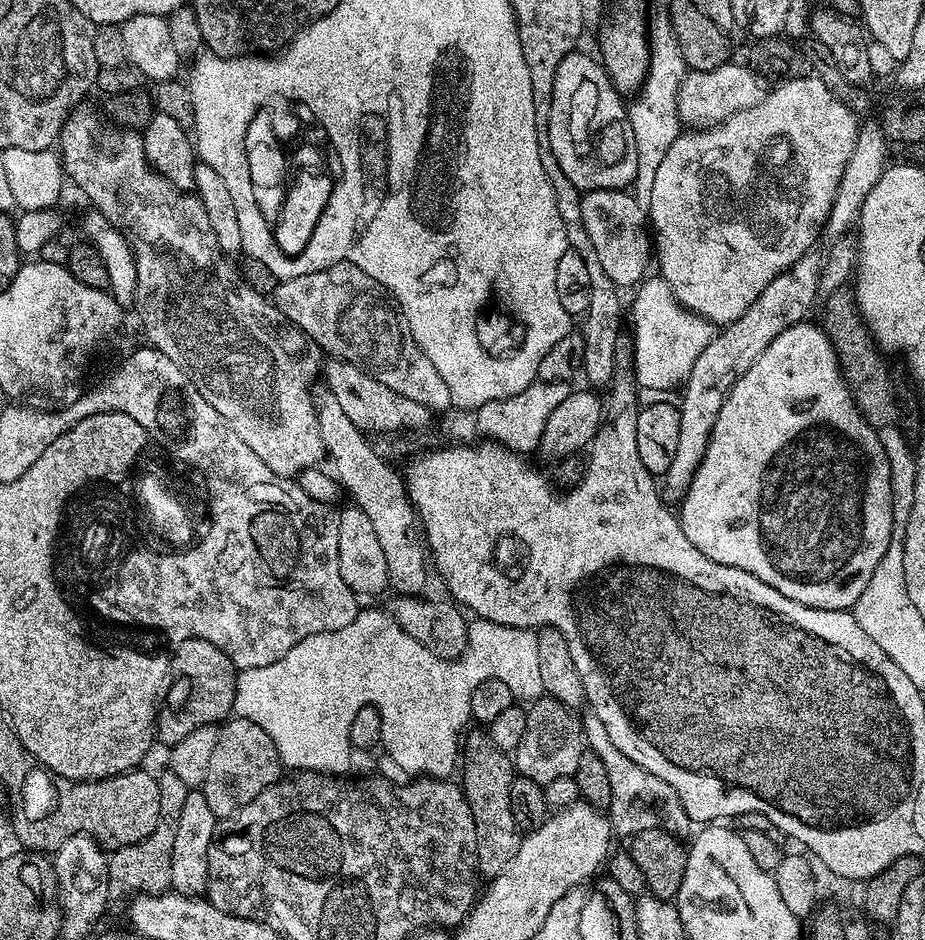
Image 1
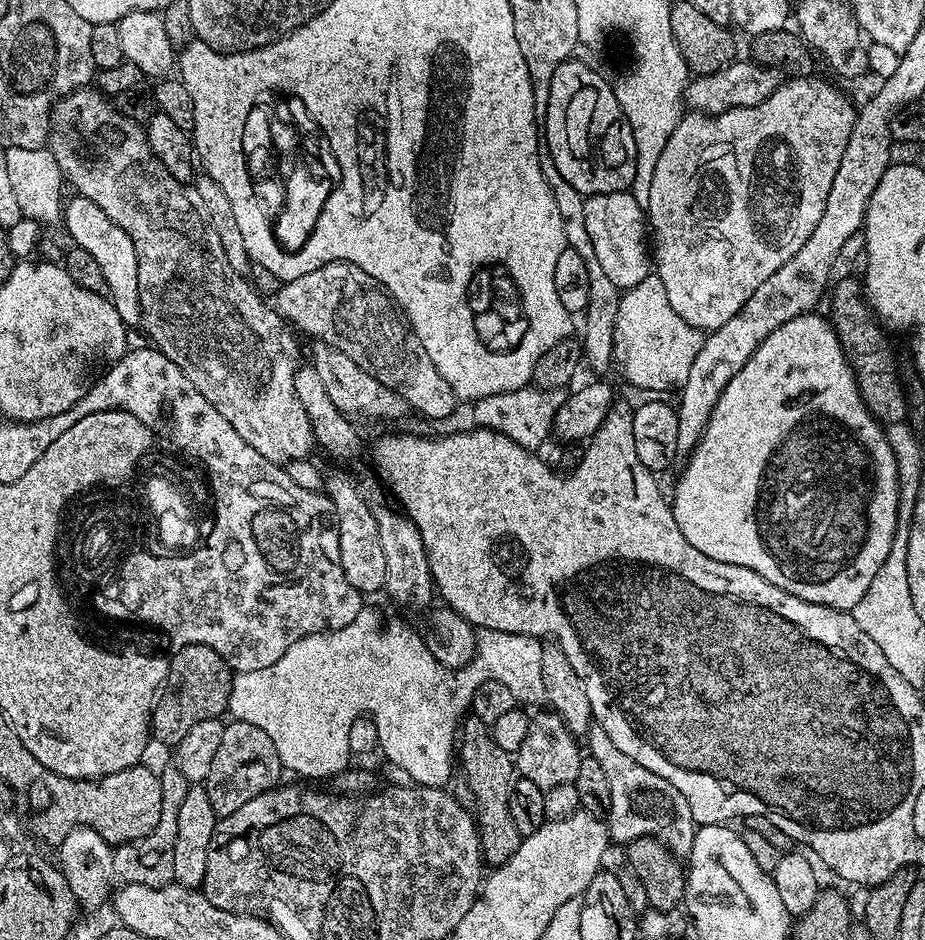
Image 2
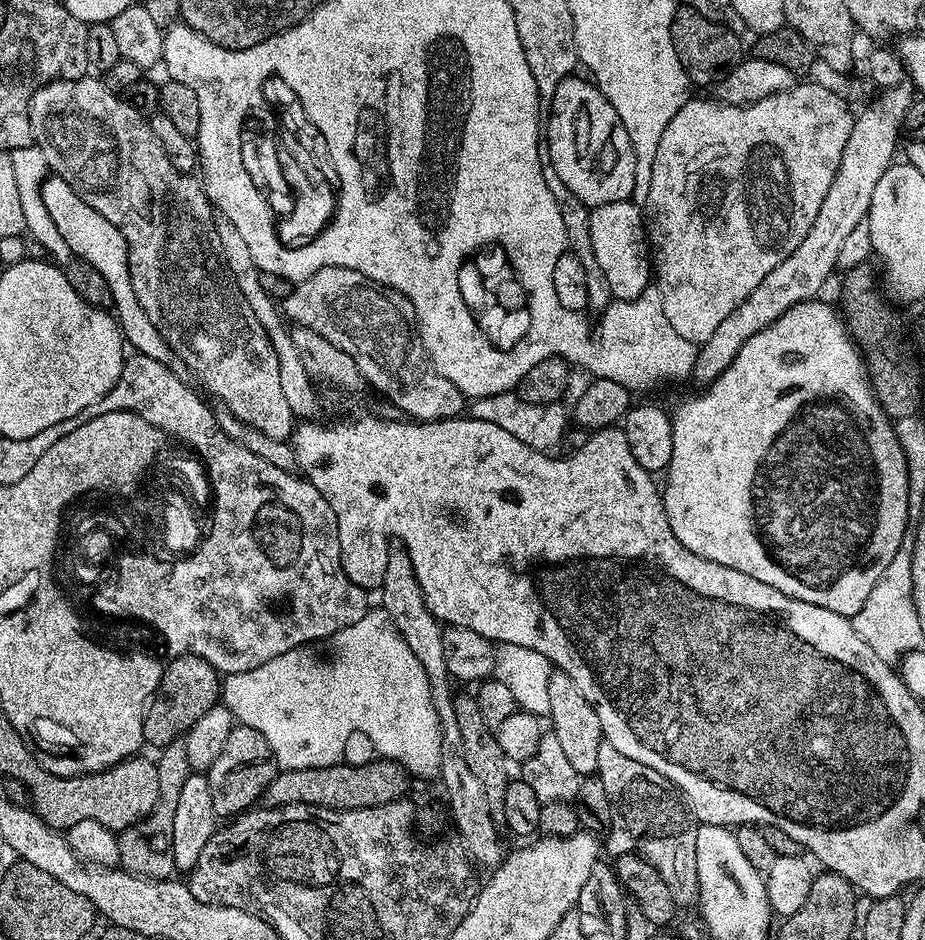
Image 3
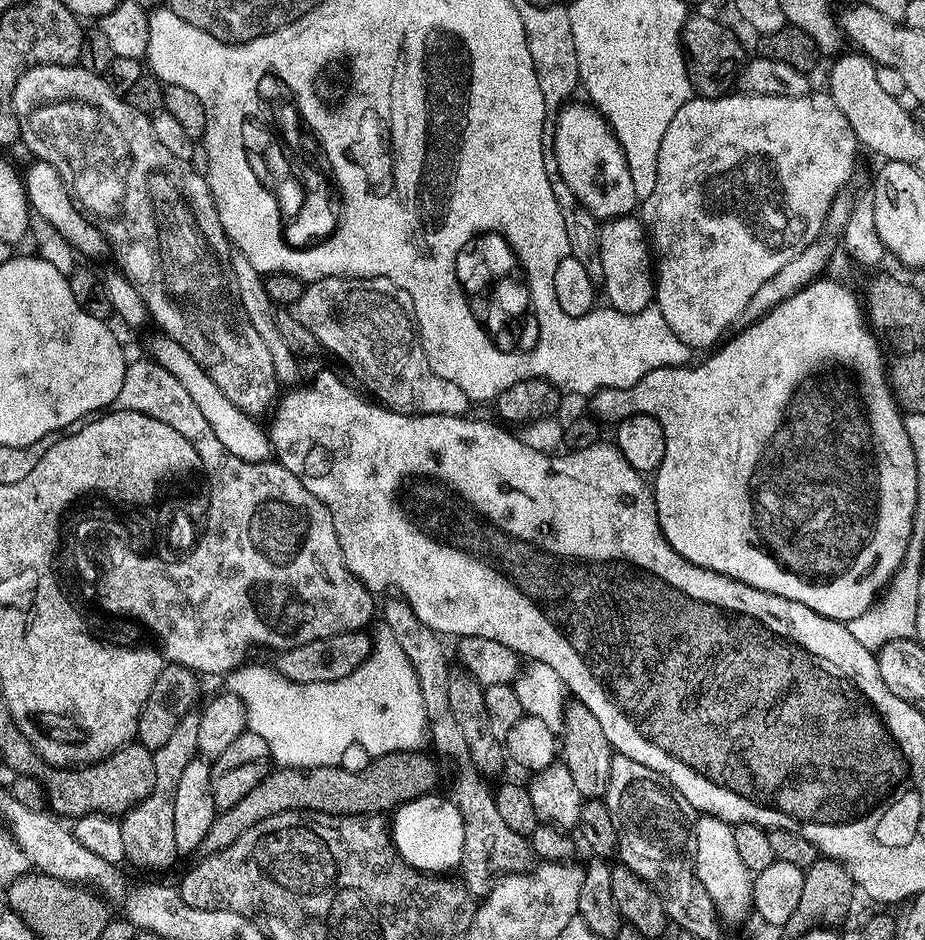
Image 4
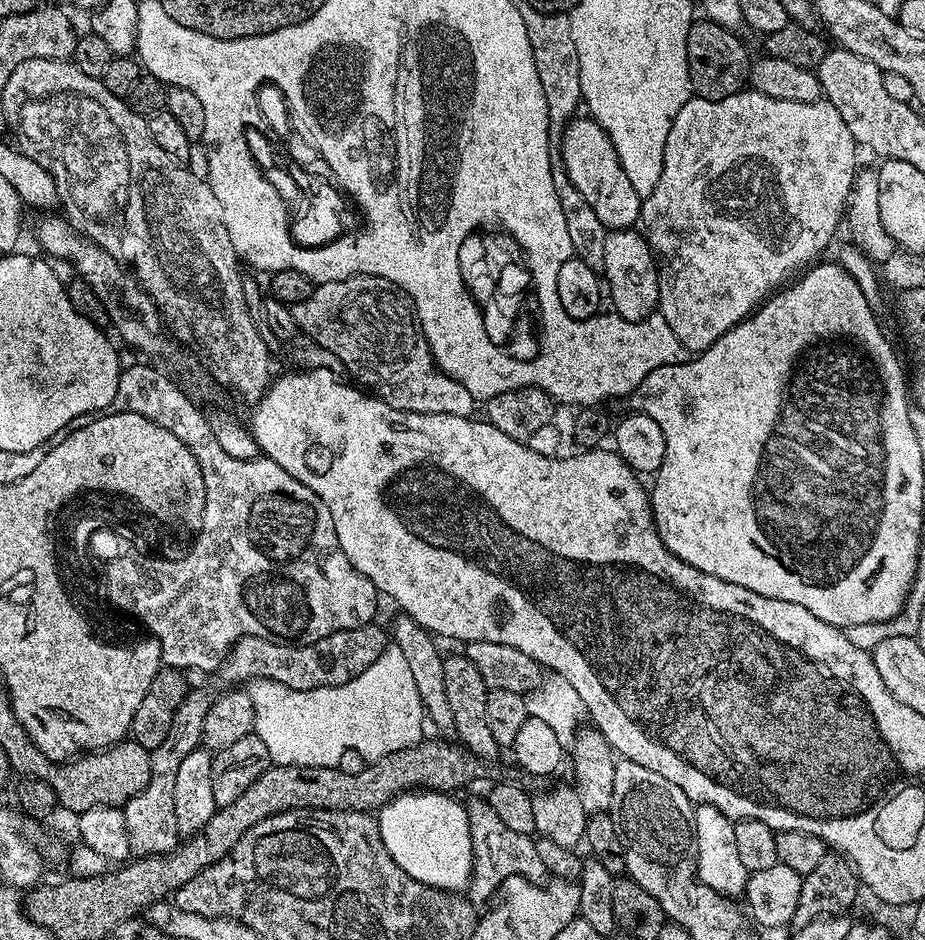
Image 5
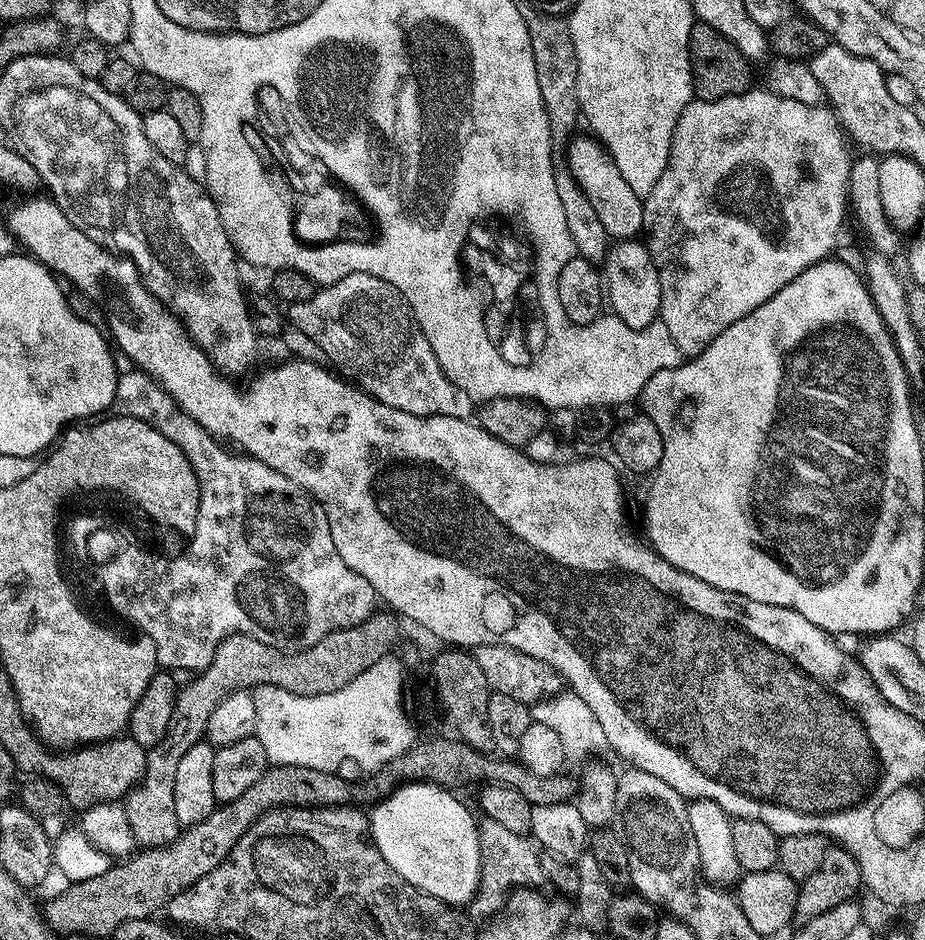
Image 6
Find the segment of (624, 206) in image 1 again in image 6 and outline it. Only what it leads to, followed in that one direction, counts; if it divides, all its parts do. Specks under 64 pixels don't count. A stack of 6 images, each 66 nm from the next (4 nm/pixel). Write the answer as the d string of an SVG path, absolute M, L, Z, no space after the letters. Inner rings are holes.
M639 239L619 241L606 257L602 279L606 285L607 307L612 307L616 320L626 322L626 326L634 330L642 330L658 319L662 302L662 282L658 278L658 270L648 252L647 243Z

